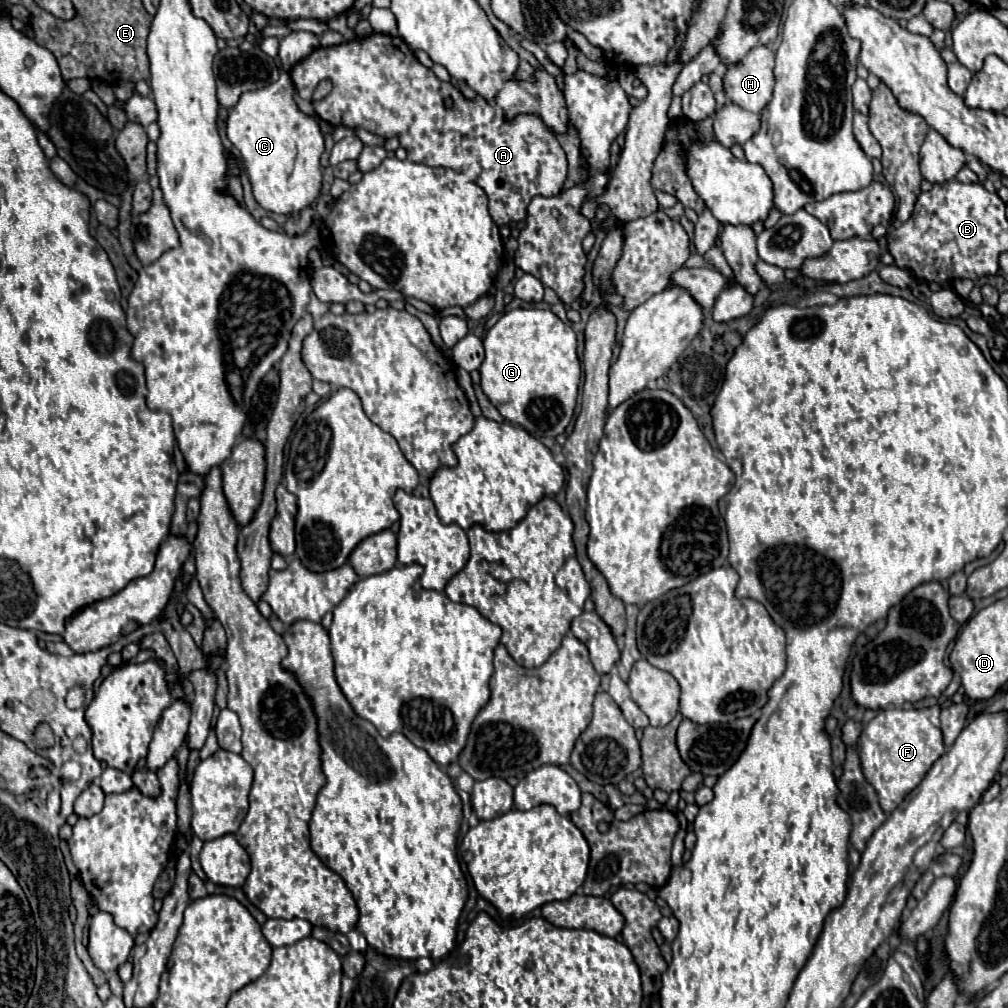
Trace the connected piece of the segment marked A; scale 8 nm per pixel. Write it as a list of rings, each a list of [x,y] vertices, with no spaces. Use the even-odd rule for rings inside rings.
[[[371,34],[367,38],[357,38],[353,42],[347,42],[347,44],[339,44],[339,46],[333,46],[333,48],[317,48],[315,52],[311,52],[311,56],[307,56],[305,60],[301,60],[295,68],[291,68],[291,80],[297,88],[297,92],[301,94],[301,98],[305,100],[311,100],[311,94],[315,90],[315,86],[321,82],[321,80],[331,80],[333,84],[333,90],[327,98],[319,100],[319,102],[313,102],[315,106],[315,112],[321,120],[333,124],[333,126],[347,126],[347,128],[365,128],[381,138],[399,138],[401,146],[407,150],[407,158],[411,162],[421,162],[421,164],[427,164],[427,166],[443,166],[443,168],[451,168],[451,170],[457,170],[457,172],[463,172],[471,182],[475,182],[477,186],[481,186],[489,198],[489,212],[491,212],[491,218],[495,220],[495,224],[509,224],[511,220],[519,222],[527,216],[527,206],[531,202],[531,198],[535,196],[557,196],[563,188],[563,182],[565,182],[565,174],[567,174],[567,160],[565,160],[565,152],[563,148],[559,146],[555,134],[551,134],[545,124],[537,118],[537,116],[517,116],[513,122],[507,122],[503,120],[503,114],[499,112],[499,108],[495,106],[489,106],[481,96],[477,96],[475,100],[467,100],[459,90],[455,90],[449,82],[441,82],[433,70],[425,68],[413,54],[413,50],[399,38],[399,36],[387,36],[387,34]],[[445,98],[451,98],[453,100],[453,106],[445,106]]]

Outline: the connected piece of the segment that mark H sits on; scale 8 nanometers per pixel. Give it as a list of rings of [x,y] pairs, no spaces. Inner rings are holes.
[[[767,46],[753,48],[743,58],[743,64],[727,68],[723,78],[727,98],[745,110],[759,114],[771,100],[775,86],[773,68],[775,54]]]

